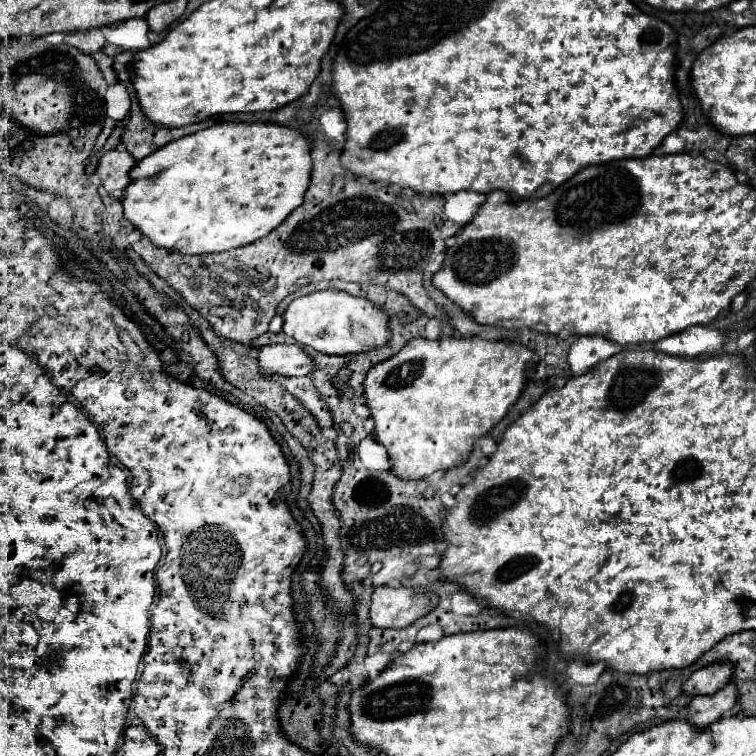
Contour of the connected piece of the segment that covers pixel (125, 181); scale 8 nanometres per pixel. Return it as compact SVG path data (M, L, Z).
M110 150L100 158L96 174L102 186L106 188L106 192L120 198L124 188L130 184L130 170L134 166L136 166L136 160L132 160L130 152Z

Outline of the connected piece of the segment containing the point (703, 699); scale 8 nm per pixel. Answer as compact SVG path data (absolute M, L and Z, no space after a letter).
M726 684L712 696L696 696L688 706L686 720L698 728L710 726L736 706L736 688Z

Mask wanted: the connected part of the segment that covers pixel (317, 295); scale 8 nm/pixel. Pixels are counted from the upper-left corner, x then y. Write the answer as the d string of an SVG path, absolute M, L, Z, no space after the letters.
M318 290L292 300L284 312L284 320L284 332L288 336L322 354L362 354L390 340L388 314L368 298L352 296L342 290Z

